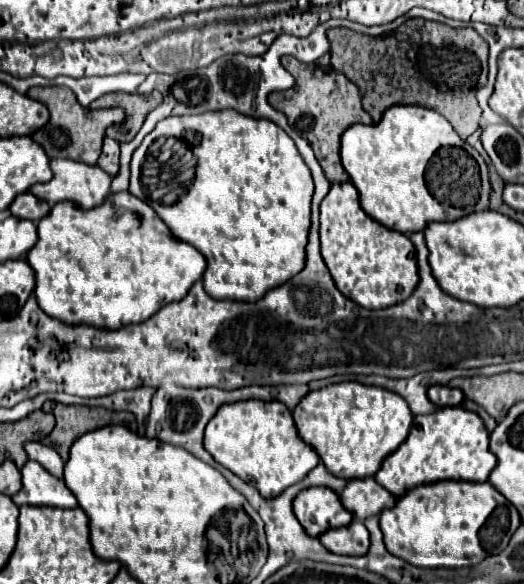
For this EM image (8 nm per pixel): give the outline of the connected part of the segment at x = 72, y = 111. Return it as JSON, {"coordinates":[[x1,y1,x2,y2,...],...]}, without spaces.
{"coordinates":[[31,87,27,91,29,97,41,101,49,109,49,123,43,125,39,131,33,133,33,139,45,149,45,153,55,159,55,157,65,157,73,161,83,161,87,165,95,165,99,155,101,155,101,143,105,137,105,129,111,123,121,123,125,119,125,113,121,107,113,109,103,109,97,113,91,113,89,109,83,109,73,91,67,87]]}

